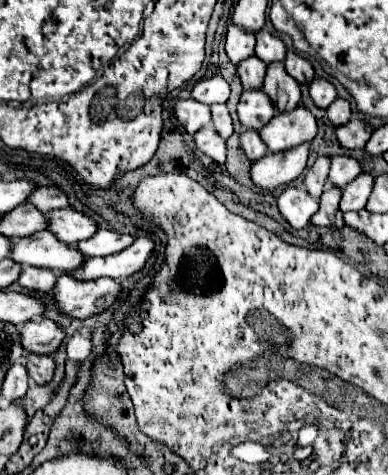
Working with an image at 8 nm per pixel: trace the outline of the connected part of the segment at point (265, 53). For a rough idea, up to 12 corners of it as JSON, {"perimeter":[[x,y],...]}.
{"perimeter":[[267,26],[257,32],[255,54],[271,64],[285,60],[285,44]]}

